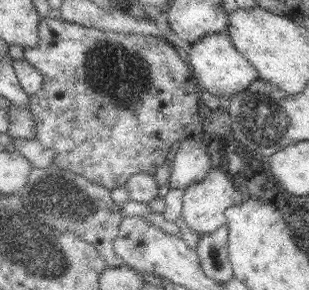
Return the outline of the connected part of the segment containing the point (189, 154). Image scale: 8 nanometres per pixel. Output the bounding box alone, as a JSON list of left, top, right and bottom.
[168,138,213,189]

